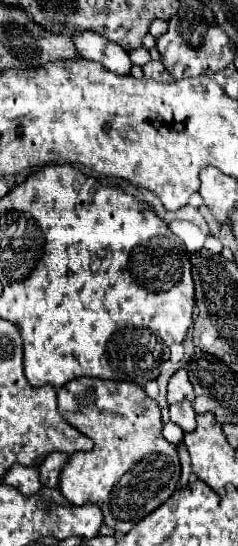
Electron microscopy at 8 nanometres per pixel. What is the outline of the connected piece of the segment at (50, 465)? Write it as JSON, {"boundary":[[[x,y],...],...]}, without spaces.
{"boundary":[[[49,453],[45,461],[39,465],[39,479],[43,487],[57,487],[59,483],[59,471],[67,463],[67,453]]]}

